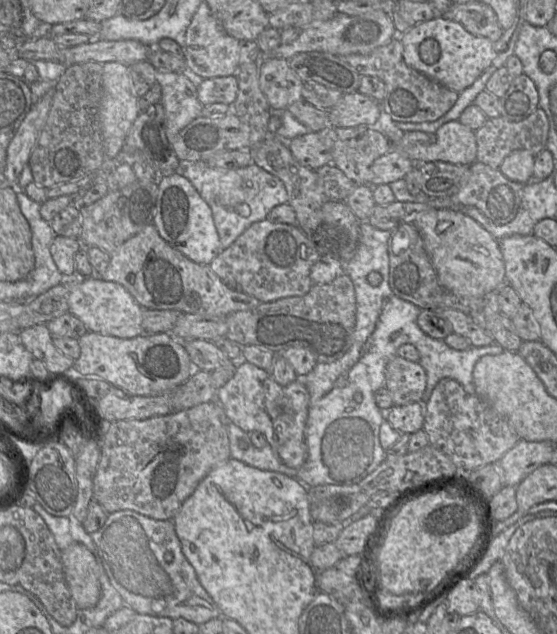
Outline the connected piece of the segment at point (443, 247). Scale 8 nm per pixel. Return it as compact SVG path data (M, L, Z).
M430 209L413 223L437 273L439 284L459 297L479 298L506 283L505 263L499 240L473 218L459 210Z

